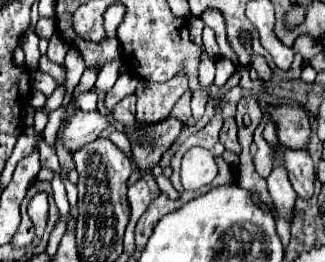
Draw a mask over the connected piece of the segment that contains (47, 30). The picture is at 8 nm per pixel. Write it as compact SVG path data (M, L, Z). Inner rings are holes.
M39 17L35 29L37 29L37 35L41 39L49 39L53 35L53 21L49 17Z

